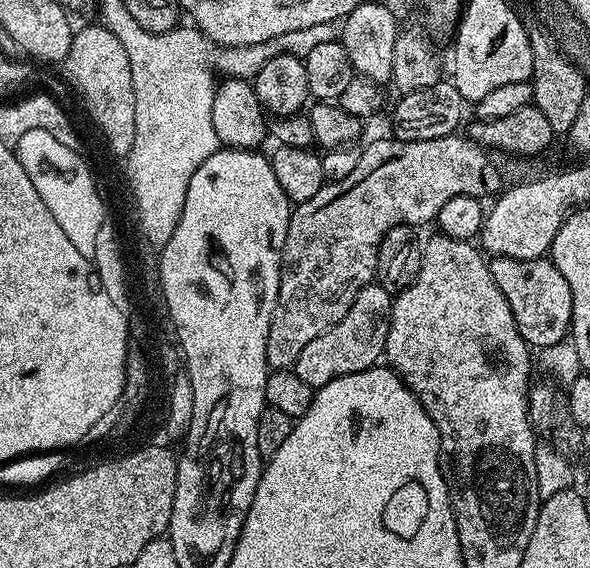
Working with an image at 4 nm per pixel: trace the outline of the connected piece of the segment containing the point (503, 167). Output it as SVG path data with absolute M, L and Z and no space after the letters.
M451 134L449 136L436 137L433 140L426 141L404 141L395 138L388 140L376 140L372 145L365 147L360 153L358 164L346 178L341 181L327 181L322 186L322 190L318 190L318 194L314 194L314 198L310 198L306 202L295 205L291 209L288 217L288 233L286 234L286 242L284 249L280 252L280 285L278 286L278 298L274 306L274 314L270 318L270 334L266 338L266 358L268 359L268 367L272 370L288 370L295 365L298 354L302 354L302 346L306 346L306 342L314 342L314 338L318 338L318 334L322 334L326 330L330 330L330 326L334 326L346 314L346 310L350 310L350 306L354 306L354 298L358 298L367 284L373 283L376 275L376 259L378 258L378 246L382 242L384 235L394 226L399 224L411 224L413 226L421 226L427 220L435 221L440 215L442 206L446 206L446 202L450 202L450 198L458 198L459 196L474 196L477 198L485 198L484 196L495 197L505 186L511 185L513 182L519 181L524 175L524 168L517 157L507 152L497 152L480 147L479 144L473 142L470 138L465 138L460 134Z

